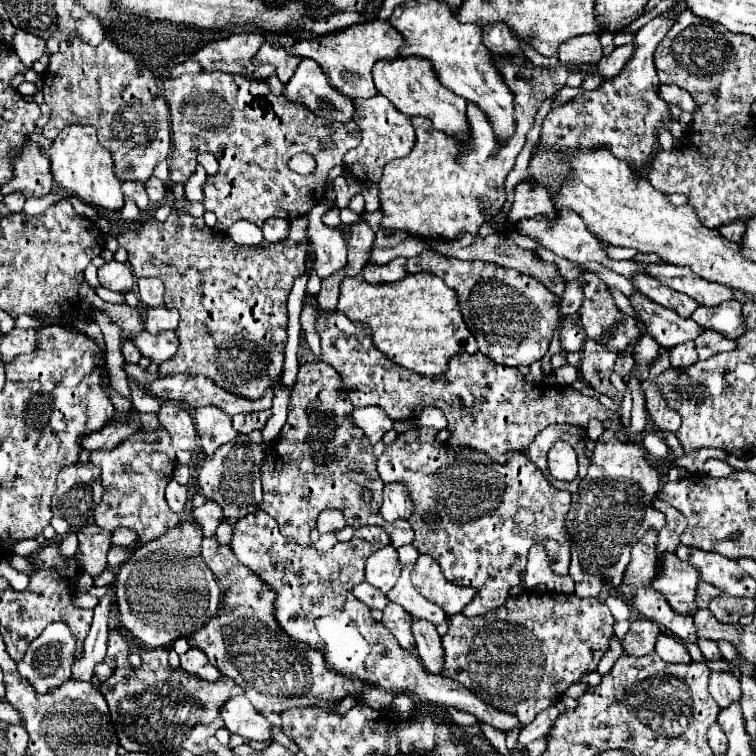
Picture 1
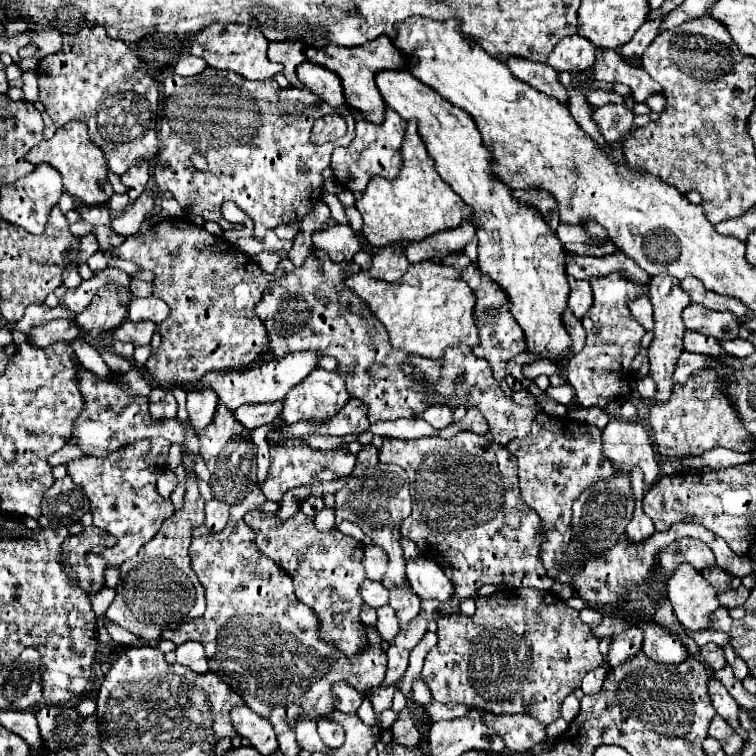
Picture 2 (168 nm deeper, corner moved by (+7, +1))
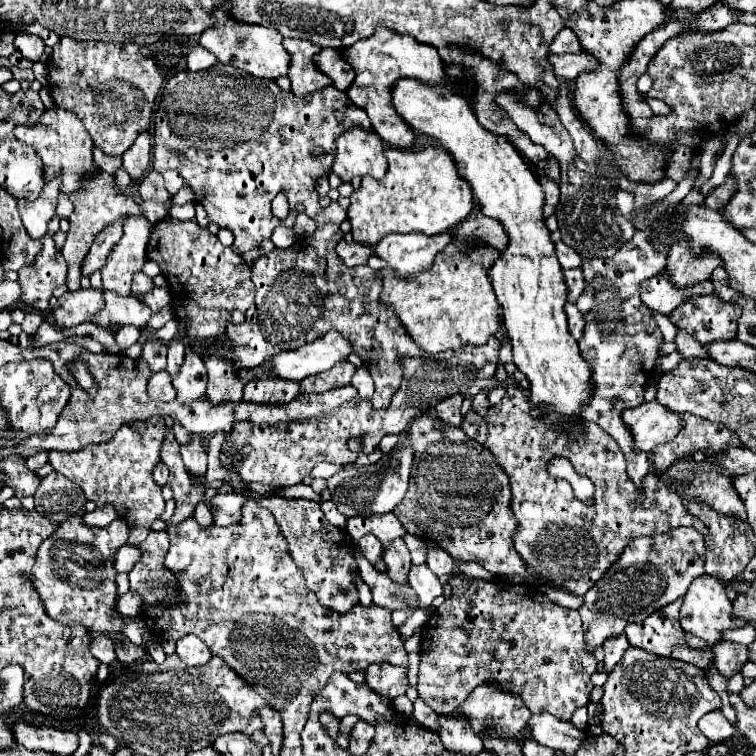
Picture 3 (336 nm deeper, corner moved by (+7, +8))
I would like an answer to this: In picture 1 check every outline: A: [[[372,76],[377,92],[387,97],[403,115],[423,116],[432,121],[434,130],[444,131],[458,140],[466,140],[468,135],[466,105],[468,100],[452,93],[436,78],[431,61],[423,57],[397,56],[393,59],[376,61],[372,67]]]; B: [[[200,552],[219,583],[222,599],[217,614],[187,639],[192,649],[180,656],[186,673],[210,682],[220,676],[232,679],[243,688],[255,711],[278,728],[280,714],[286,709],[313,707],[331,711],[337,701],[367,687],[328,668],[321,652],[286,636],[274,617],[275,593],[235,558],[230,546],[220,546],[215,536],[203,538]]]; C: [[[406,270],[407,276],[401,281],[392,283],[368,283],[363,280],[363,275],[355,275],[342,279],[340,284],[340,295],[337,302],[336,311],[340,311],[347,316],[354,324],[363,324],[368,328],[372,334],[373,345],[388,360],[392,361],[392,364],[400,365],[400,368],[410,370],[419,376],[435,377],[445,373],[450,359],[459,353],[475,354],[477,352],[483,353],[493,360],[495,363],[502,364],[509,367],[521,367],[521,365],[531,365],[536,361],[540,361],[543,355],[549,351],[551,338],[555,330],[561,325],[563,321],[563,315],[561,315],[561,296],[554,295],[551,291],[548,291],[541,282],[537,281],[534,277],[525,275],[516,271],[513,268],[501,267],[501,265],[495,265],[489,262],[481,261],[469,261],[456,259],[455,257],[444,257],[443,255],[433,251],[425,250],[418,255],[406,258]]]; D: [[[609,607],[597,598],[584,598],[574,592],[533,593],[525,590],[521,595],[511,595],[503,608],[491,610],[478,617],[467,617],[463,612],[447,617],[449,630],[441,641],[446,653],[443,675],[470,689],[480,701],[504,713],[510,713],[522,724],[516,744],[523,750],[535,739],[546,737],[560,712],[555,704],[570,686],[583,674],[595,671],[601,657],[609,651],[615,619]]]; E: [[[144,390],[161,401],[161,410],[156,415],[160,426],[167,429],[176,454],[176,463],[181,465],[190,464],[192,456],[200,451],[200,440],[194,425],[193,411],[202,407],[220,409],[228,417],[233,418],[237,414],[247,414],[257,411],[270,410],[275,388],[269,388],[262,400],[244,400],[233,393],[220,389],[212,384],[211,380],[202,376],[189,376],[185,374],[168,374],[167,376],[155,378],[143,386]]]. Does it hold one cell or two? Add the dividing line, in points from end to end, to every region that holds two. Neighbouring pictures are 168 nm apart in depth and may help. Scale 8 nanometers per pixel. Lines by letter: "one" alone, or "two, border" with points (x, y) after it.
A: one
B: two, border (192, 648), (198, 648), (218, 670), (220, 675)
C: two, border (408, 274), (423, 271), (433, 272), (454, 290), (458, 311), (476, 340), (479, 351)
D: two, border (554, 705), (551, 704), (544, 708), (532, 721), (522, 726)
E: two, border (162, 403), (170, 401), (192, 411)

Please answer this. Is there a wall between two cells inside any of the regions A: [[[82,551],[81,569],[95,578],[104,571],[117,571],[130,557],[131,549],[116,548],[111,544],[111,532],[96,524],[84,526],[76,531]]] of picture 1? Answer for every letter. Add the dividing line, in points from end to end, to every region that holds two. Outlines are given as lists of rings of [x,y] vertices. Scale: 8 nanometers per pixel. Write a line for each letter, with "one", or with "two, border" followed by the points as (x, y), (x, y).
A: two, border (111, 545), (106, 554), (108, 570)

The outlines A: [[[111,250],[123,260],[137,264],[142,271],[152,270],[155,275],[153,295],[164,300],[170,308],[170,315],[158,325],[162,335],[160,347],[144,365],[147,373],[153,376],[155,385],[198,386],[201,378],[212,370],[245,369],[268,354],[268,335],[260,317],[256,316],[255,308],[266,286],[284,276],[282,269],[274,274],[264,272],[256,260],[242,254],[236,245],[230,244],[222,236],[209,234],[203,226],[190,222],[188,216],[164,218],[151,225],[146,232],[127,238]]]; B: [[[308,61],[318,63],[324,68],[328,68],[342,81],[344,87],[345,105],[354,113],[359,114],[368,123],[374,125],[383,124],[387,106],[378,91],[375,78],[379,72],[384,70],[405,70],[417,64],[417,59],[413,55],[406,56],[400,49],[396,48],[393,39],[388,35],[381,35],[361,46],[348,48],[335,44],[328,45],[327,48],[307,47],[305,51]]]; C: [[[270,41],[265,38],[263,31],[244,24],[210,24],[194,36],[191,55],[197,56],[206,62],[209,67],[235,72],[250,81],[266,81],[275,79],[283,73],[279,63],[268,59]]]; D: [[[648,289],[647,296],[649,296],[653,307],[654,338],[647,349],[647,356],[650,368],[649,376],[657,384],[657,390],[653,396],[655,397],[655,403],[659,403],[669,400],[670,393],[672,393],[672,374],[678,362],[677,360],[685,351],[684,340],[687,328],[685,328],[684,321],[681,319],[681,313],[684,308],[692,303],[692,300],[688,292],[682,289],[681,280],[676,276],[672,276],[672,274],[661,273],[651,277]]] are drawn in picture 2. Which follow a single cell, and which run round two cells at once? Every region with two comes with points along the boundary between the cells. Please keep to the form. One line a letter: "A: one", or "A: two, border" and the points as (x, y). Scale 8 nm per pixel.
A: one
B: one
C: one
D: one

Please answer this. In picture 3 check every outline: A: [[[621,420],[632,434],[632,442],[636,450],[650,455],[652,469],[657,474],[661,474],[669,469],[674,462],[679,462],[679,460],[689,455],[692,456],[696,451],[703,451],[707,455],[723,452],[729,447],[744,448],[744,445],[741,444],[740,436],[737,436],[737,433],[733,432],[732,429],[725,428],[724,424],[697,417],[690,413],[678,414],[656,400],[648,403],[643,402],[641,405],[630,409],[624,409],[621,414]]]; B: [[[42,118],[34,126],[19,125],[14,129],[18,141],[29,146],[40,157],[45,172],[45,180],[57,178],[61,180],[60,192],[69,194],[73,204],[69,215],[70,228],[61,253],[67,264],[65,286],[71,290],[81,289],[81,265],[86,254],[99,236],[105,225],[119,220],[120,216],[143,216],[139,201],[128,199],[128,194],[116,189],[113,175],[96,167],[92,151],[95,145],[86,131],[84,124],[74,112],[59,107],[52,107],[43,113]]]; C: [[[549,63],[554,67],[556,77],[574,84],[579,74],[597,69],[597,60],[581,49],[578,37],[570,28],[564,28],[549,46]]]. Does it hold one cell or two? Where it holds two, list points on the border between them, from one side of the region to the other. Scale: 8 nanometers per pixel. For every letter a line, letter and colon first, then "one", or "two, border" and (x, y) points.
A: two, border (680, 414), (680, 428), (678, 432), (670, 440), (658, 444), (651, 451), (651, 454)
B: two, border (98, 168), (80, 184), (78, 189), (69, 194)
C: two, border (582, 52), (565, 53), (549, 54)

